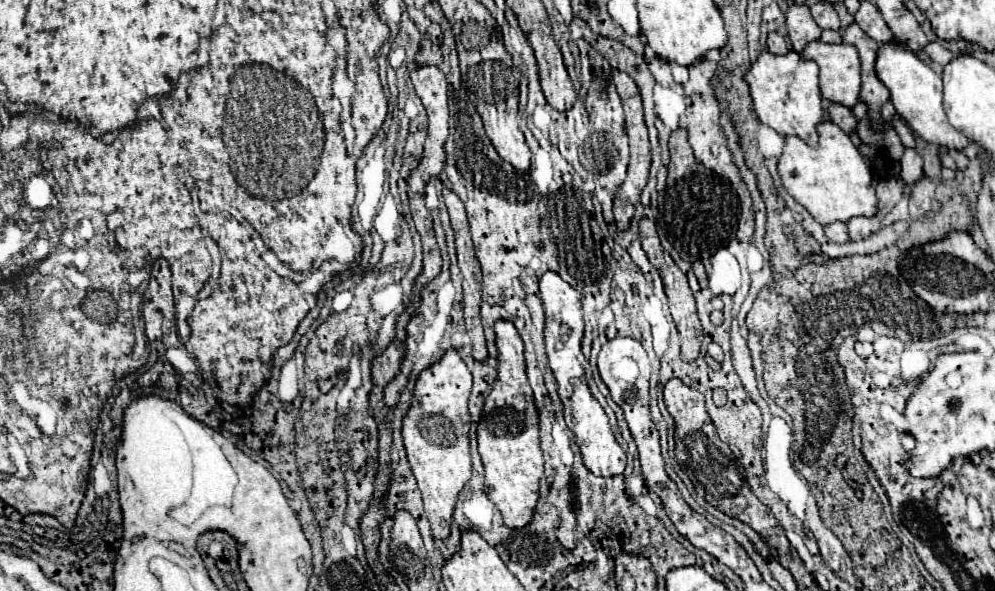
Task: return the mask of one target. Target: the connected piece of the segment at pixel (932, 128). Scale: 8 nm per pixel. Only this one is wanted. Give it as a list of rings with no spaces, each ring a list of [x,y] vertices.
[[[880,44],[880,52],[876,58],[876,74],[890,90],[890,100],[896,112],[908,122],[908,126],[926,142],[946,146],[950,150],[964,150],[972,140],[948,124],[944,108],[942,108],[942,78],[936,70],[930,68],[916,54],[910,54],[894,44]]]

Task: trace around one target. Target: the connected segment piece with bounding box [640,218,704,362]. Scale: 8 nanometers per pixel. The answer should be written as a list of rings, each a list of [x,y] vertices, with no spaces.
[[[642,220],[642,226],[640,226],[640,242],[642,242],[642,248],[646,250],[650,262],[658,268],[660,276],[662,276],[662,282],[664,282],[664,290],[666,290],[666,296],[668,296],[668,302],[670,302],[670,312],[674,316],[674,322],[678,326],[678,332],[680,332],[680,340],[682,340],[682,360],[686,362],[694,362],[700,354],[700,344],[702,344],[702,338],[704,338],[704,330],[700,326],[700,320],[698,320],[698,312],[696,312],[696,300],[694,300],[694,294],[688,286],[688,280],[686,280],[686,274],[674,264],[674,260],[664,254],[664,248],[660,246],[660,240],[658,240],[658,234],[652,226],[650,220]]]

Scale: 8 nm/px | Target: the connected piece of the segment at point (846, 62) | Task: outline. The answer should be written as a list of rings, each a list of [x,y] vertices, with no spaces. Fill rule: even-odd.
[[[810,42],[802,56],[820,66],[820,92],[826,100],[852,108],[860,100],[860,58],[852,44]]]

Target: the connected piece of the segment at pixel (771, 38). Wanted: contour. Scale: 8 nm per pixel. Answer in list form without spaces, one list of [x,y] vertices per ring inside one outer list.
[[[778,32],[768,34],[768,48],[770,48],[772,54],[786,54],[790,50],[786,38],[782,34],[778,34]]]

